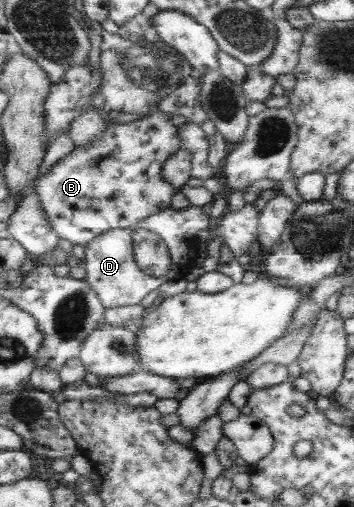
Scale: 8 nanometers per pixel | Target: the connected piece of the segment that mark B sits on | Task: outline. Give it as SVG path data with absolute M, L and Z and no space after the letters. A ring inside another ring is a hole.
M155 111L135 122L108 123L101 138L96 138L84 146L75 146L72 152L59 159L39 179L34 191L41 199L46 219L49 219L50 225L62 239L86 247L106 231L134 227L142 219L170 209L174 193L182 191L164 178L168 159L182 149L181 128L170 123L171 116L171 113Z

